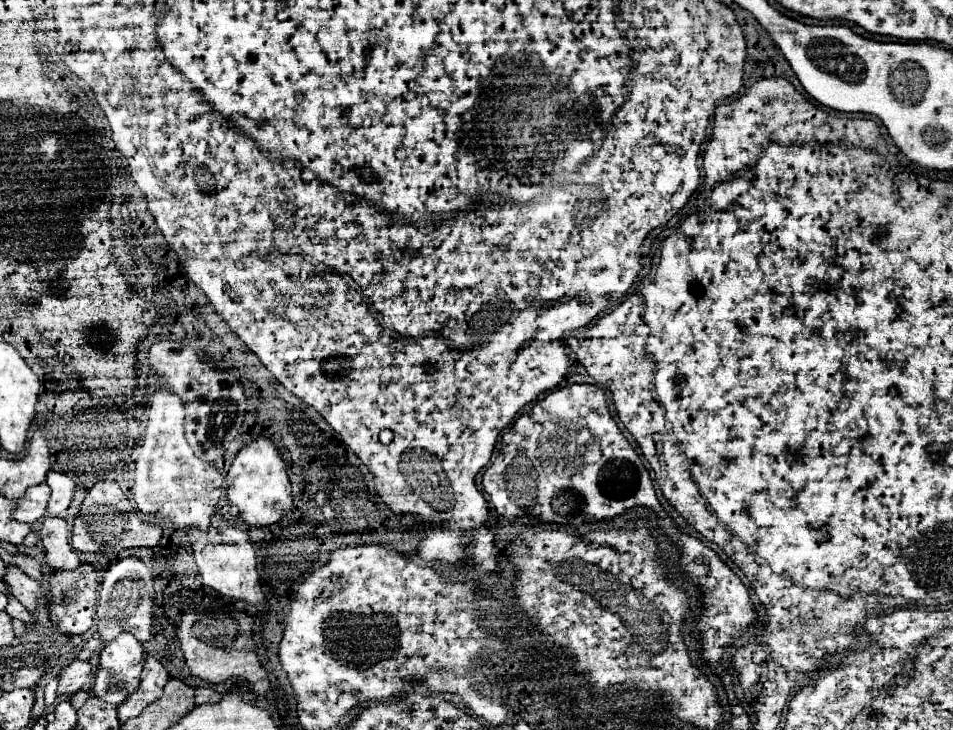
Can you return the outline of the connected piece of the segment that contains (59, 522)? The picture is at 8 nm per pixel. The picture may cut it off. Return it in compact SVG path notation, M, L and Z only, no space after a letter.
M48 517L40 525L40 541L44 545L46 553L46 565L56 571L64 569L76 569L80 565L80 559L76 551L70 547L68 541L68 527L64 519L58 517Z

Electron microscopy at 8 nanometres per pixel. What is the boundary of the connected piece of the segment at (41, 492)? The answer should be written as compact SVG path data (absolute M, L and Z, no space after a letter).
M46 483L34 485L32 489L28 489L24 497L20 497L20 501L16 501L16 511L12 517L22 523L36 523L46 515L48 499L50 499L48 485Z

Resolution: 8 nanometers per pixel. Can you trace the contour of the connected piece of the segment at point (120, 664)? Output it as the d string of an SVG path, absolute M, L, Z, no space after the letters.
M120 633L100 653L100 669L94 679L94 695L110 705L120 705L140 687L144 651L132 633Z

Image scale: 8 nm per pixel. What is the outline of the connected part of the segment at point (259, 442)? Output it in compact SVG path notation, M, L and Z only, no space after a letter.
M256 439L248 443L234 459L226 477L226 501L238 511L242 521L250 527L270 527L278 523L292 509L292 489L286 475L286 465L280 451L270 439Z

